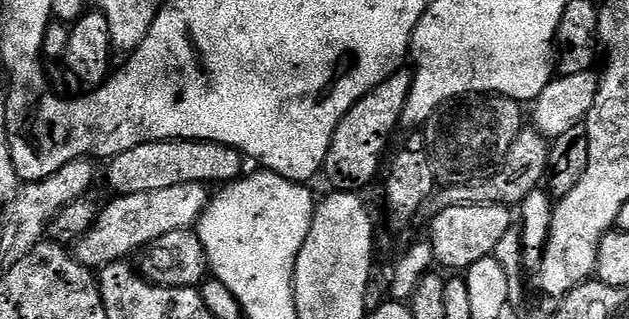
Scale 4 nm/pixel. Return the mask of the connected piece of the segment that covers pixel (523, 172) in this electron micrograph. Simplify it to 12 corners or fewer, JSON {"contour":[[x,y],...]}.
{"contour":[[523,127],[496,171],[442,204],[521,206],[547,179],[551,141]]}

